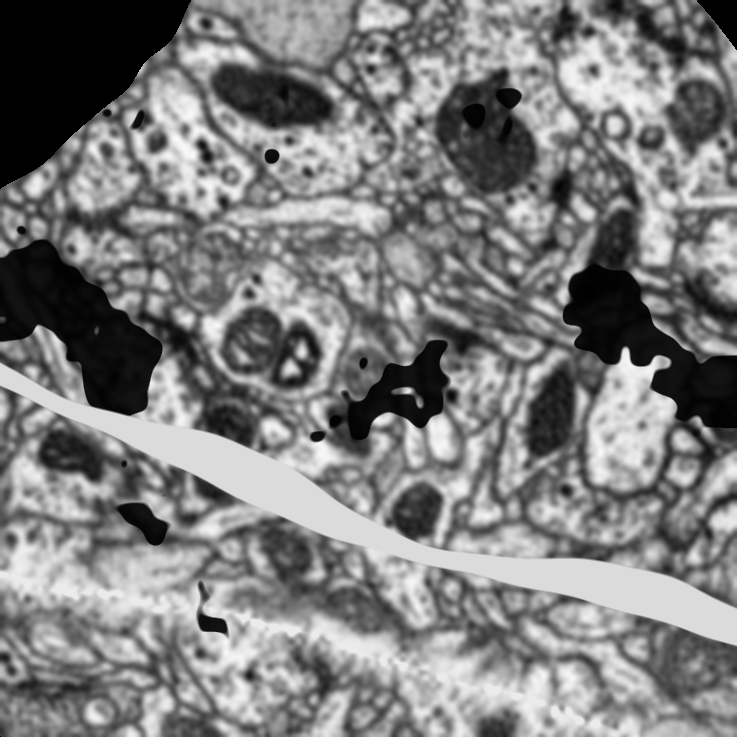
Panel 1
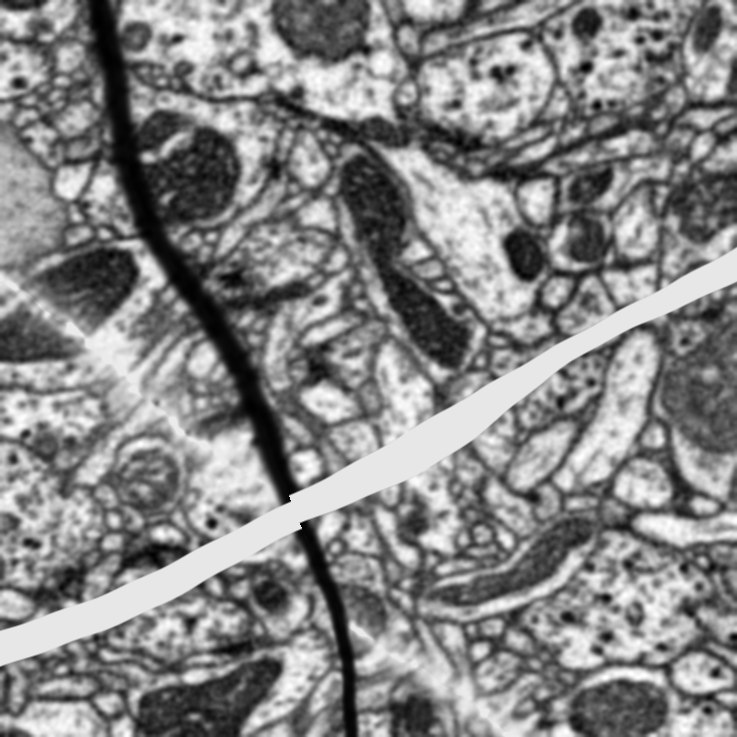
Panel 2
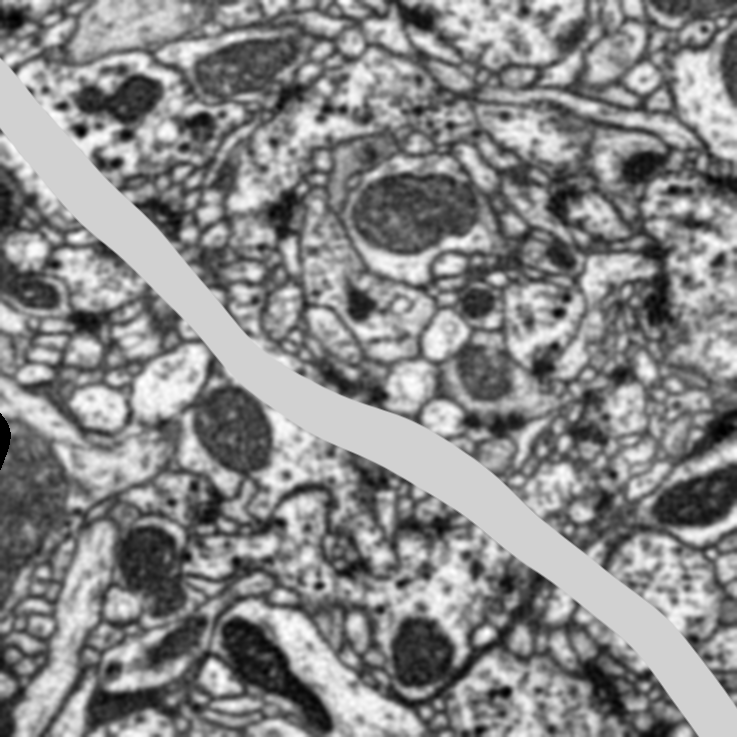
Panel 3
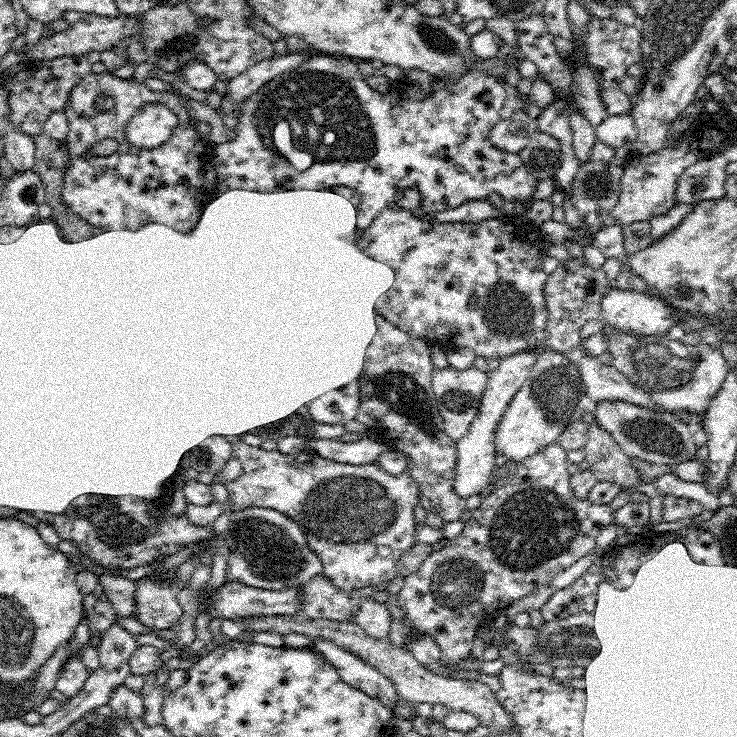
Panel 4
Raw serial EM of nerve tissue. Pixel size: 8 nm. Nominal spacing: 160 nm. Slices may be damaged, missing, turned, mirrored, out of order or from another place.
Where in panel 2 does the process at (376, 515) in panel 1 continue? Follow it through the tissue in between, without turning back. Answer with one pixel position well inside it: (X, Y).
(431, 522)

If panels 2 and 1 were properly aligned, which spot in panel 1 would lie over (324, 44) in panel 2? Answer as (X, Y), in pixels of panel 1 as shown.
(676, 131)

